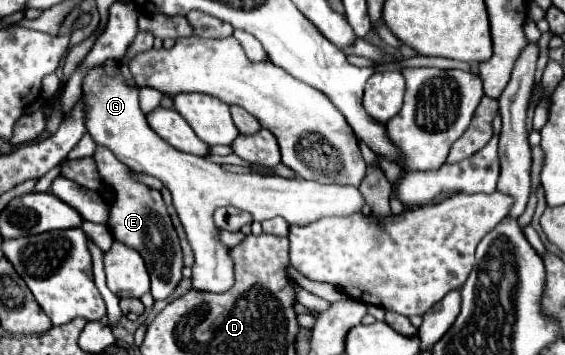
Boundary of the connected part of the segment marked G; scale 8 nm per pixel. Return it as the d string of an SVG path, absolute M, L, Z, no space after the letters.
M94 67L84 79L84 95L88 103L88 133L94 137L98 145L108 147L124 165L130 169L158 177L172 193L174 207L178 217L186 229L188 241L194 249L194 271L192 285L202 291L222 293L232 287L234 271L232 259L228 257L229 248L224 247L218 237L218 228L212 219L216 207L231 205L247 211L253 221L262 222L267 219L284 217L290 225L308 225L322 217L348 217L356 211L364 209L364 195L360 195L358 187L338 185L338 183L318 183L306 179L282 179L272 175L258 173L228 173L220 165L206 161L204 157L196 157L190 153L182 153L160 139L146 123L144 111L138 105L138 89L130 87L124 77L118 73L116 77L106 77L100 67Z

